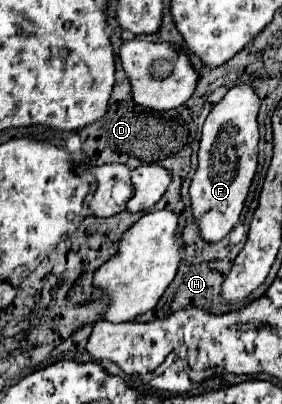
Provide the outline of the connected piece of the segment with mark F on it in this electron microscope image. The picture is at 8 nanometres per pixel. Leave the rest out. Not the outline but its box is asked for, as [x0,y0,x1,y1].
[189,84,261,244]

